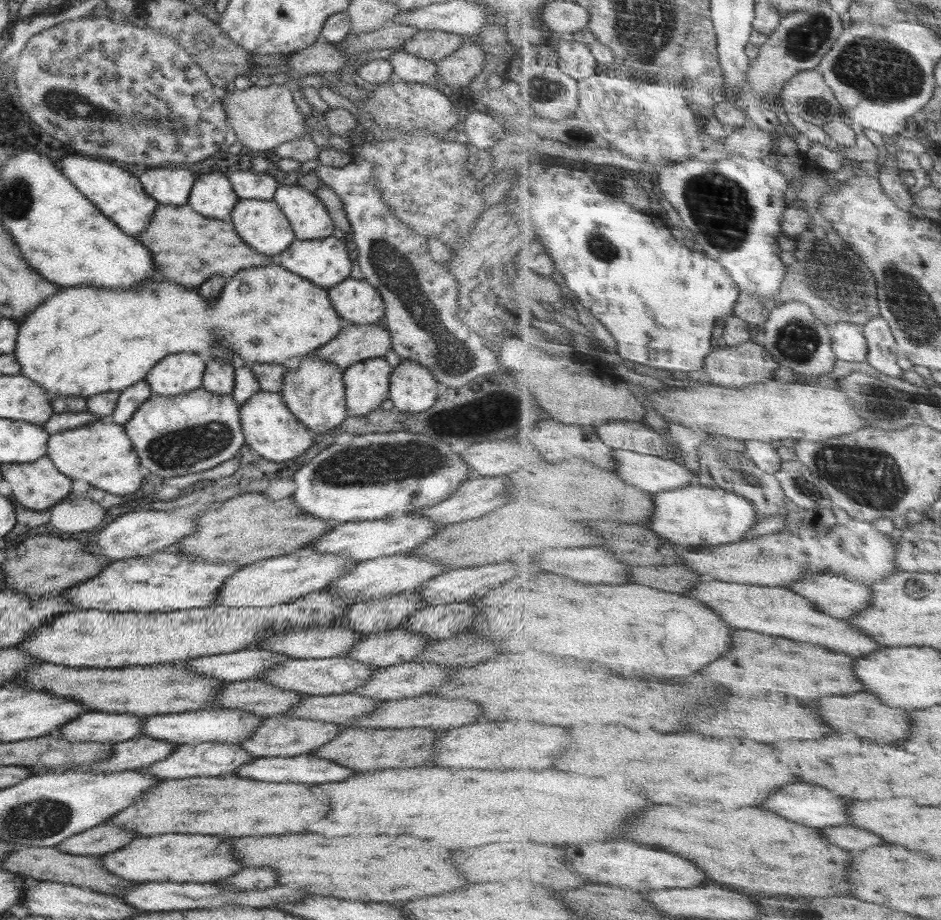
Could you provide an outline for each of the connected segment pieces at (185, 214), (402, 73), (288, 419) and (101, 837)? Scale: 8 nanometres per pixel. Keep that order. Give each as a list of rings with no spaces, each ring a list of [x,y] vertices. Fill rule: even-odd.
[[[159,205],[148,228],[136,239],[154,257],[159,278],[190,288],[198,288],[204,280],[212,276],[231,278],[240,270],[272,265],[272,257],[263,255],[249,247],[236,232],[230,220],[211,219],[198,214],[190,205]],[[218,254],[218,256],[208,256]],[[224,254],[224,256],[222,256]]]
[[[404,50],[396,52],[389,62],[394,69],[395,78],[406,82],[417,82],[431,87],[439,87],[436,63],[418,59]]]
[[[259,390],[239,406],[239,413],[245,444],[272,462],[286,462],[301,456],[314,445],[318,435],[290,412],[279,392]]]
[[[106,822],[72,835],[56,847],[68,854],[98,857],[130,844],[136,837],[134,831]]]

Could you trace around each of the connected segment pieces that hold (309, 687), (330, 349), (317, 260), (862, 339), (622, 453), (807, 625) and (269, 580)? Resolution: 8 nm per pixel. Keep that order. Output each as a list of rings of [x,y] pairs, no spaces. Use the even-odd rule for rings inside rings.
[[[336,656],[330,658],[292,659],[284,660],[282,664],[268,670],[262,681],[278,685],[287,691],[296,691],[305,695],[334,695],[354,693],[356,688],[366,684],[370,676],[376,672],[376,666],[350,657]]]
[[[346,322],[329,343],[312,354],[346,369],[362,360],[383,358],[390,348],[392,337],[383,322],[365,325]]]
[[[336,234],[323,239],[298,240],[280,253],[280,266],[289,272],[302,276],[314,285],[329,289],[350,276],[352,260],[348,255],[351,244],[347,237]]]
[[[838,323],[830,328],[834,337],[834,353],[839,359],[864,362],[869,360],[870,343],[863,326]]]
[[[615,449],[614,457],[619,461],[619,468],[616,469],[619,477],[627,484],[630,482],[648,492],[658,494],[685,488],[700,481],[700,474],[694,474],[677,459],[668,460],[624,449]]]
[[[724,577],[714,581],[705,580],[685,594],[710,605],[736,629],[812,642],[848,653],[855,658],[870,656],[886,647],[858,625],[822,611],[812,600],[790,587],[734,583]]]
[[[306,548],[298,549],[289,555],[283,554],[242,565],[238,572],[234,572],[222,584],[222,592],[218,594],[219,600],[215,606],[270,608],[290,603],[312,591],[326,588],[330,582],[338,580],[338,576],[344,576],[346,572],[354,570],[359,563],[344,555],[320,553],[312,548]]]

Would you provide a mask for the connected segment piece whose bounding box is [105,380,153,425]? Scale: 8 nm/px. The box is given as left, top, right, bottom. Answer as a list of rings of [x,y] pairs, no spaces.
[[[140,380],[136,384],[132,384],[128,388],[124,388],[120,392],[117,400],[116,408],[105,421],[115,422],[124,425],[131,418],[132,414],[138,410],[138,406],[144,402],[151,394],[150,386],[144,380]]]

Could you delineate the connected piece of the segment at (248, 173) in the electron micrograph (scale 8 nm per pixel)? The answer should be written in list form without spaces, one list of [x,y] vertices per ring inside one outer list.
[[[241,170],[229,176],[234,192],[240,199],[272,201],[278,188],[274,177],[254,170]]]

